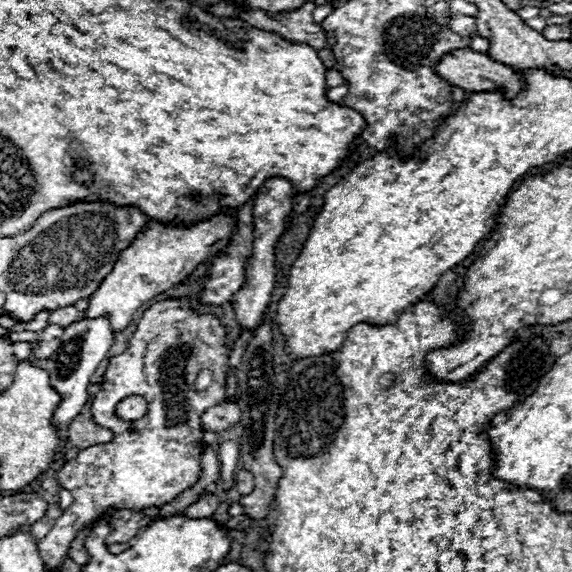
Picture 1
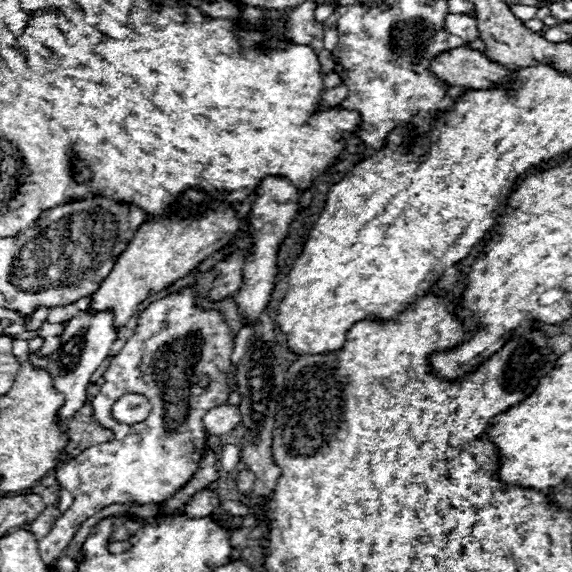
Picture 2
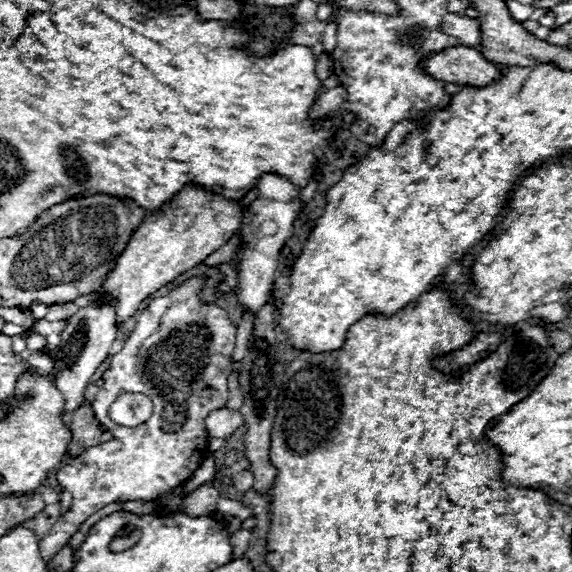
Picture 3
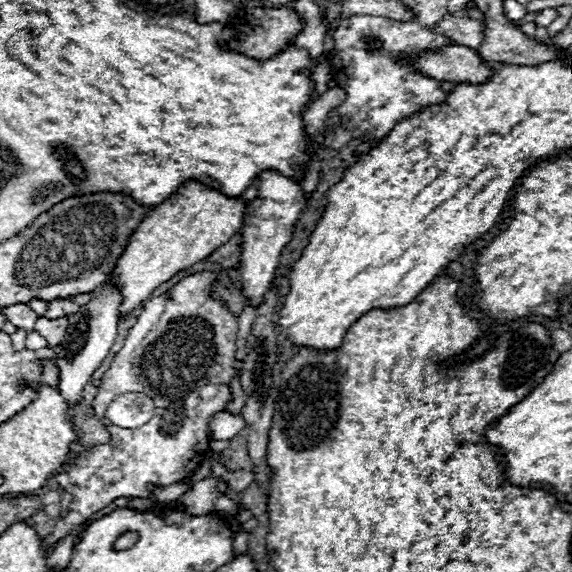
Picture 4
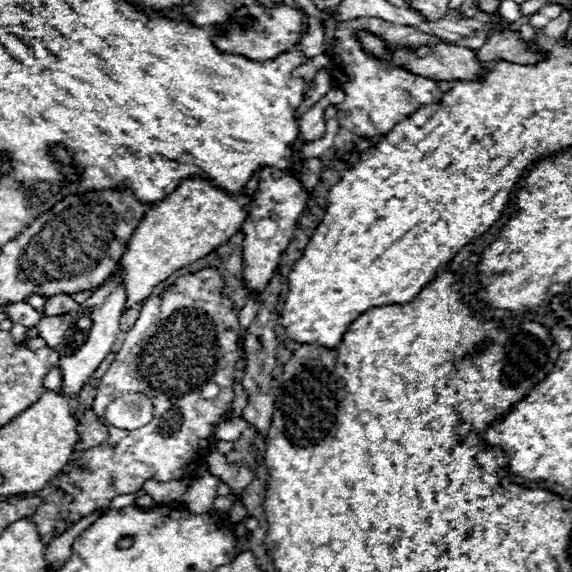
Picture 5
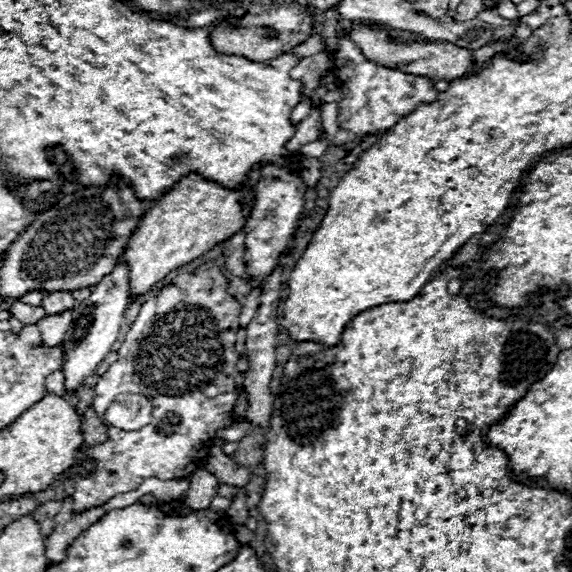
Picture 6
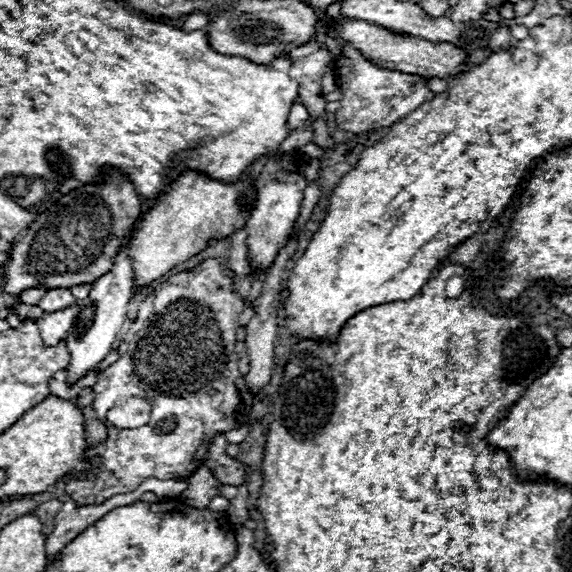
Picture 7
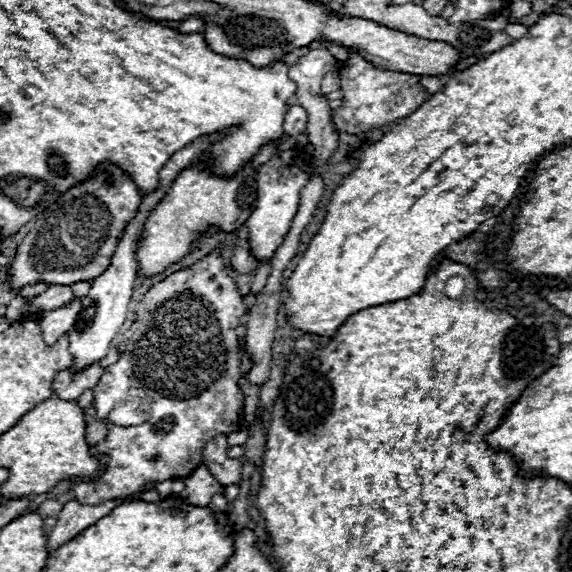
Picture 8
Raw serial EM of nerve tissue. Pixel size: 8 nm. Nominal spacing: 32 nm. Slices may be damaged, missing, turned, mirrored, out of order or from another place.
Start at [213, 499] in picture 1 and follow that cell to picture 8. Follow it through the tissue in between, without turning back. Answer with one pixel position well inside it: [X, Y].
[201, 486]

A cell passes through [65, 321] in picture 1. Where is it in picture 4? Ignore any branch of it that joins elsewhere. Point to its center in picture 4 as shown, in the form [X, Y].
[61, 307]

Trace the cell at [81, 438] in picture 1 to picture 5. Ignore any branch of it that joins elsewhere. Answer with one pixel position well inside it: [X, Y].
[94, 433]

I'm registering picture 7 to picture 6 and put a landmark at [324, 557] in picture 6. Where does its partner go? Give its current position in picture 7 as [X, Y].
[324, 557]

